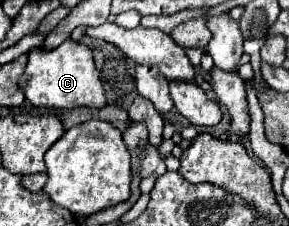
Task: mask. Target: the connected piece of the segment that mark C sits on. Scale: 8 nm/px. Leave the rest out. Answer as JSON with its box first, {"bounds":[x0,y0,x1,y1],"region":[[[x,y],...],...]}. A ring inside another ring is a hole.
{"bounds":[18,38,108,110],"region":[[[70,38],[54,50],[32,48],[28,52],[28,64],[22,78],[18,80],[18,86],[22,88],[26,100],[36,108],[56,108],[56,110],[72,110],[78,106],[104,108],[108,102],[90,48],[80,42],[74,44]]]}

